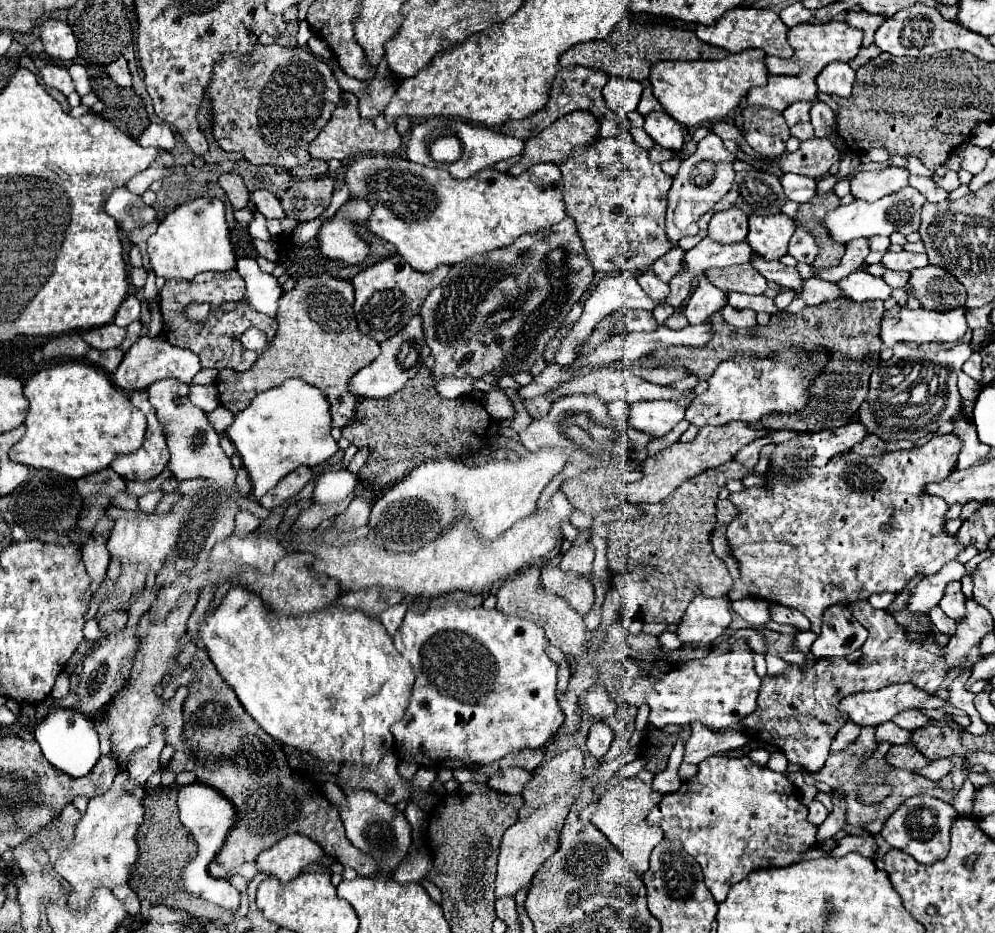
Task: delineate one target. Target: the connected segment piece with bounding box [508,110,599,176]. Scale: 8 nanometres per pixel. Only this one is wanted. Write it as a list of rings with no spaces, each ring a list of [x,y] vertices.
[[[577,110],[573,114],[567,114],[565,118],[559,118],[557,122],[553,122],[553,126],[545,128],[541,134],[525,140],[525,150],[523,150],[523,156],[518,163],[514,164],[508,171],[512,176],[518,176],[521,173],[527,171],[533,164],[539,164],[539,162],[551,162],[551,164],[561,164],[565,162],[573,148],[575,146],[587,146],[591,144],[599,134],[599,122],[595,120],[593,114],[585,112],[585,110]]]

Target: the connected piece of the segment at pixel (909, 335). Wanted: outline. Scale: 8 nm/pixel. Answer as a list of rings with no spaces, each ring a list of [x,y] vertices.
[[[901,308],[895,316],[883,316],[879,322],[879,338],[883,345],[890,349],[897,342],[917,342],[917,344],[957,342],[963,338],[965,332],[967,332],[967,320],[965,320],[963,308],[949,310],[949,312],[935,312],[935,310],[925,310],[925,308],[917,308],[917,310]]]

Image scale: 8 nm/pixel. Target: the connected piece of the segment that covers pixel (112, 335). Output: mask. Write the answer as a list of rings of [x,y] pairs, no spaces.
[[[111,322],[111,324],[105,324],[105,326],[101,326],[101,328],[93,328],[93,330],[81,332],[83,340],[85,340],[91,348],[97,348],[97,350],[119,348],[121,342],[125,340],[125,334],[127,334],[127,330],[115,326],[113,322]]]

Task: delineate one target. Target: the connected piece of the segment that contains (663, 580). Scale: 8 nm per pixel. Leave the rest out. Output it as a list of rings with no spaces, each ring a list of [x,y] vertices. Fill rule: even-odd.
[[[727,462],[717,468],[709,468],[689,480],[685,480],[677,492],[669,494],[669,498],[655,502],[655,504],[639,504],[645,516],[621,516],[607,524],[607,560],[613,572],[613,588],[621,592],[623,598],[635,598],[639,604],[639,614],[643,622],[663,622],[663,624],[679,624],[683,618],[683,610],[689,604],[689,598],[695,594],[695,586],[699,586],[701,594],[705,596],[723,596],[731,590],[733,578],[723,560],[719,560],[711,546],[711,532],[715,530],[715,502],[719,498],[721,488],[729,480],[745,480],[749,474],[759,474],[763,480],[773,482],[783,474],[767,468],[757,472],[755,468],[747,468],[739,462]]]

